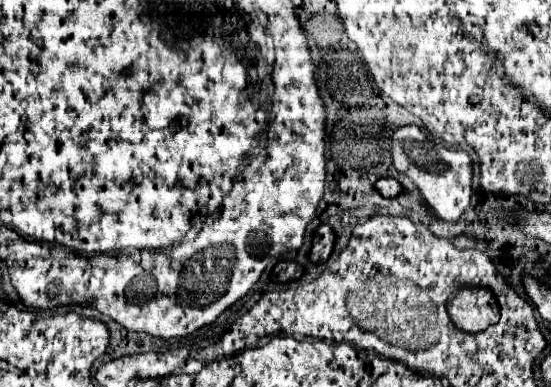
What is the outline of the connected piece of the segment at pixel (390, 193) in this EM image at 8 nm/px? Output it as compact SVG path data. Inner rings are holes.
M378 179L378 181L376 181L376 189L380 191L382 197L388 197L388 199L398 197L398 195L404 193L402 185L400 185L396 179Z

